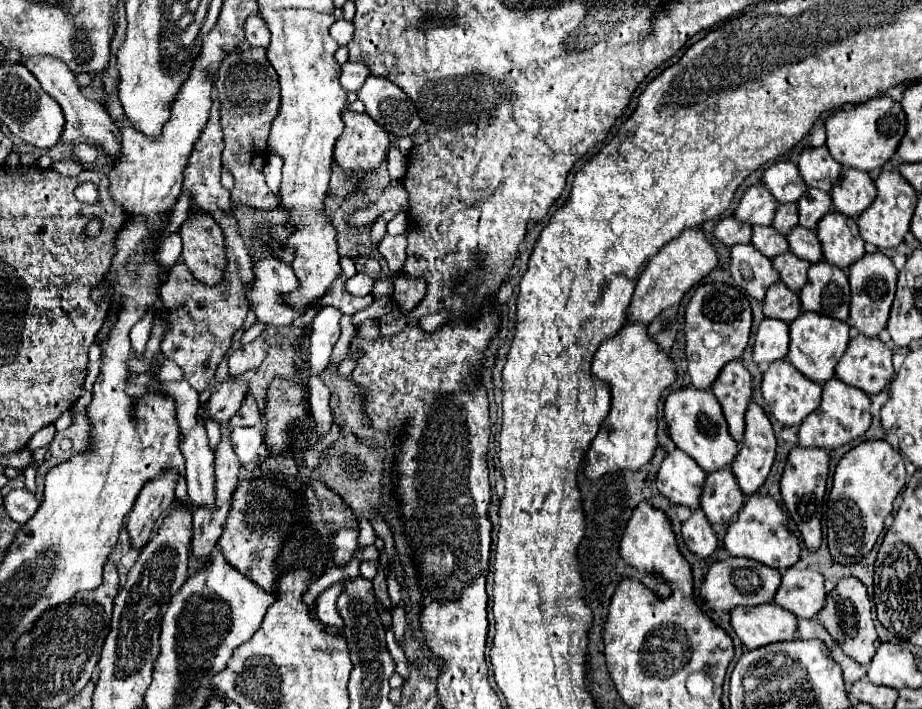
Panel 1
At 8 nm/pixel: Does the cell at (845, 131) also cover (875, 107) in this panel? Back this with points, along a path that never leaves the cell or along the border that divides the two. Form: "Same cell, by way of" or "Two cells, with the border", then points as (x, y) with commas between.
Same cell, by way of (858, 119)

